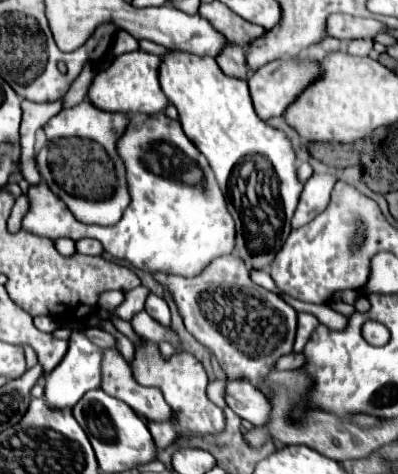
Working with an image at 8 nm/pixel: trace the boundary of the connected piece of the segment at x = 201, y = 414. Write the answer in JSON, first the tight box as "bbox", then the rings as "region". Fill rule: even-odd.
{"bbox":[133,341,225,451],"region":[[[145,341],[143,347],[137,349],[135,353],[135,361],[133,361],[133,371],[135,377],[141,385],[147,387],[157,387],[161,389],[165,401],[173,407],[173,413],[177,415],[177,427],[173,427],[173,423],[147,423],[153,441],[157,443],[157,447],[163,451],[167,445],[171,445],[179,435],[213,435],[223,431],[225,427],[225,415],[223,411],[209,401],[207,397],[207,373],[203,369],[203,365],[191,355],[177,355],[173,353],[173,357],[169,361],[165,361],[159,353],[159,347]]]}

